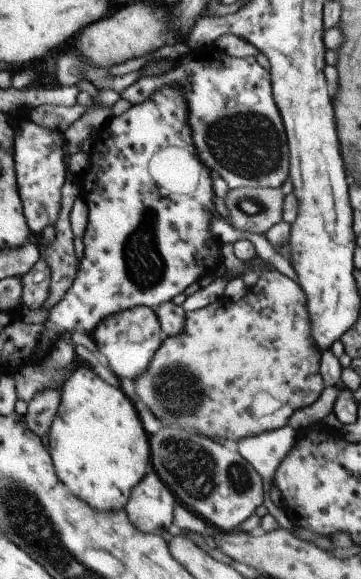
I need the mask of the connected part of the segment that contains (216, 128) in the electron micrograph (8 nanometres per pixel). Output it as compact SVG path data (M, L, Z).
M211 43L195 47L179 58L172 68L160 74L143 76L121 92L121 102L125 106L135 106L138 103L147 102L155 92L159 92L163 86L173 84L185 84L185 96L189 106L189 124L193 130L194 142L204 166L211 171L218 172L231 189L238 188L279 188L289 178L289 142L287 132L283 124L283 116L279 112L279 106L273 98L272 74L265 70L255 56L233 57L227 55L225 50Z

